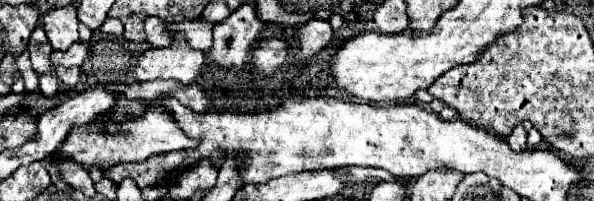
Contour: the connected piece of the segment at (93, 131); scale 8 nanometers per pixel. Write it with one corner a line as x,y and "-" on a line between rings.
147,108
147,112
141,118
121,122
121,130
125,134
119,136
109,136
103,126
95,124
85,124
85,126
75,126
61,148
57,150
59,158
75,160
85,166
97,166
97,168
111,168
115,164
123,162
143,162
149,156
163,154
163,152
173,152
173,150
183,150
183,148
193,148
197,140
191,140
183,134
183,130
175,124
173,116
165,108

